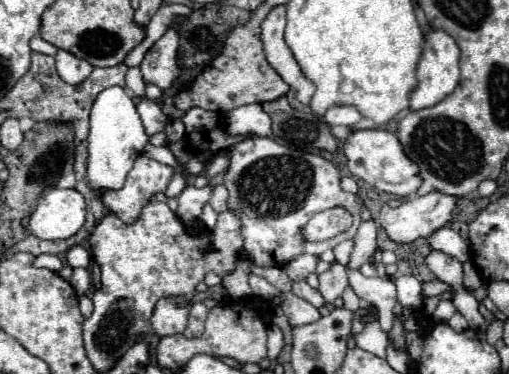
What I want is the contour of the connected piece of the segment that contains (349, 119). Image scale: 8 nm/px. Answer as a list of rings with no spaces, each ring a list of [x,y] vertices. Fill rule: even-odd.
[[[332,106],[326,110],[324,114],[324,120],[330,124],[330,126],[336,126],[336,124],[342,124],[342,126],[356,126],[356,122],[360,120],[360,112],[354,108],[354,106]]]

